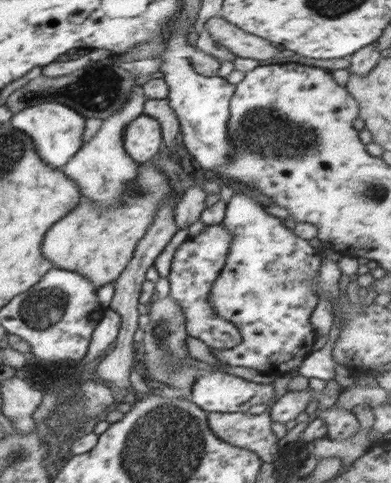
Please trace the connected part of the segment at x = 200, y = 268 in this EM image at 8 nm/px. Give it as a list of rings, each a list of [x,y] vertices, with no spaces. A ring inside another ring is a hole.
[[[222,224],[207,225],[200,235],[188,236],[176,249],[167,276],[170,281],[169,296],[182,307],[187,320],[188,336],[200,339],[214,351],[234,349],[242,343],[241,332],[237,326],[220,318],[208,300],[213,282],[224,268],[231,240],[230,233]]]

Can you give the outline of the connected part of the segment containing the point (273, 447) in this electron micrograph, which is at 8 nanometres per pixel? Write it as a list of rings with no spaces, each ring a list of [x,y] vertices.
[[[208,413],[211,431],[224,442],[256,453],[263,462],[275,463],[280,456],[274,422],[266,413]]]

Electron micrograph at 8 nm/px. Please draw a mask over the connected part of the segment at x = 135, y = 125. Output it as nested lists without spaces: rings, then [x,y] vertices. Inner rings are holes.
[[[140,115],[124,127],[124,150],[137,162],[150,160],[162,146],[161,124],[151,116]]]

